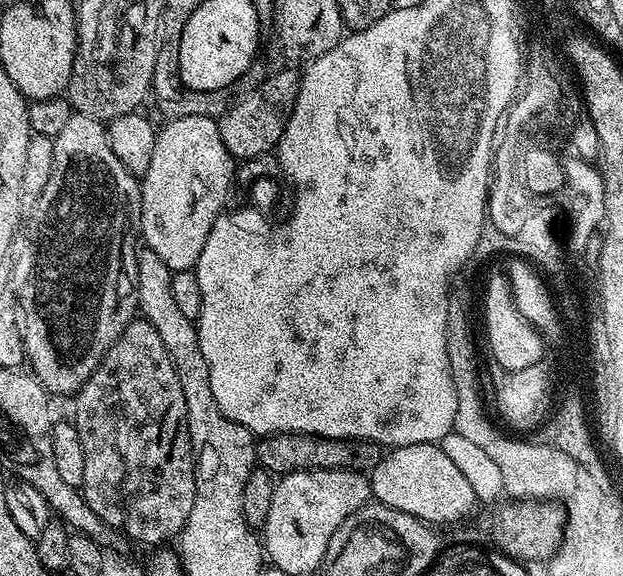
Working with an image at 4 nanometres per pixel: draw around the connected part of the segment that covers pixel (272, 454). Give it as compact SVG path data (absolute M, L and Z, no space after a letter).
M304 432L263 434L258 437L255 445L255 459L258 467L276 477L288 476L290 472L312 472L318 468L367 474L379 465L384 455L384 449L374 444L372 440L338 440L324 436L317 437Z

